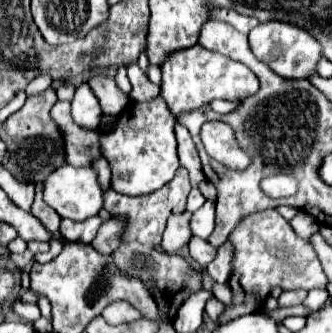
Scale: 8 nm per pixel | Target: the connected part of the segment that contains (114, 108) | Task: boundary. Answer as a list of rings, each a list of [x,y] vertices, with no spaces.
[[[93,74],[89,78],[89,86],[93,88],[105,116],[117,116],[117,112],[121,112],[121,108],[129,102],[129,96],[109,74]]]

